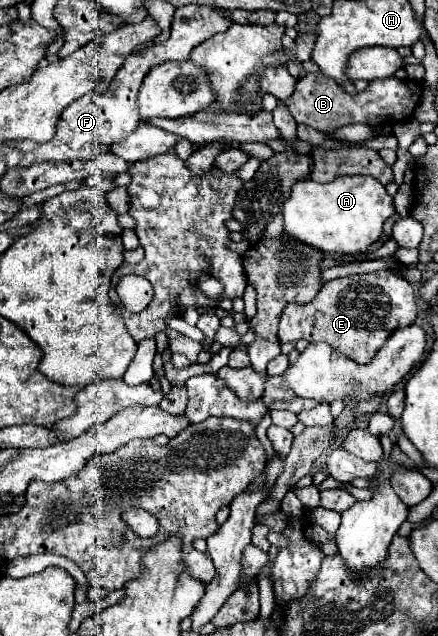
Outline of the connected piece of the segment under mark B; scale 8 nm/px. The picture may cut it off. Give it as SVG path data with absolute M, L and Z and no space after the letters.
M309 73L297 81L295 93L285 103L297 123L309 125L321 133L333 133L339 127L345 127L351 123L365 123L373 127L379 123L407 121L413 117L417 101L419 101L419 93L409 89L409 85L405 81L399 81L397 77L375 79L367 85L365 91L347 93L333 79L327 79L321 73Z

